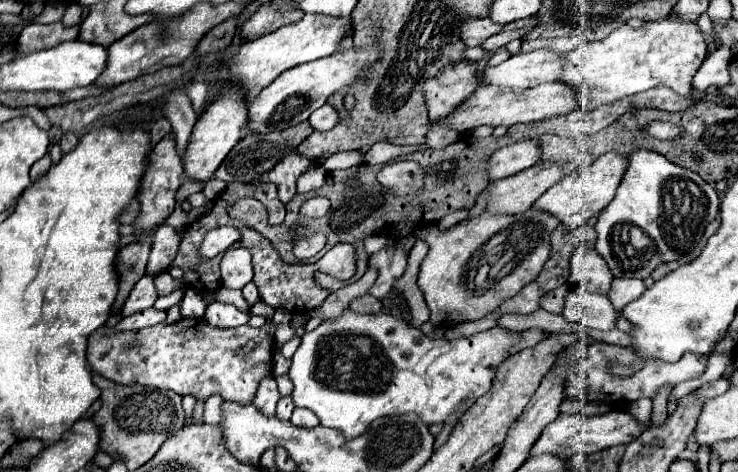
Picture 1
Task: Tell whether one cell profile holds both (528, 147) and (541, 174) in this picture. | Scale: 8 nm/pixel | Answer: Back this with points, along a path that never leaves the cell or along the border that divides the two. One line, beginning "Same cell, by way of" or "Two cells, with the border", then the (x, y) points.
Two cells, with the border (495, 181), (517, 174), (517, 172), (526, 170), (531, 166), (536, 166), (542, 161)

